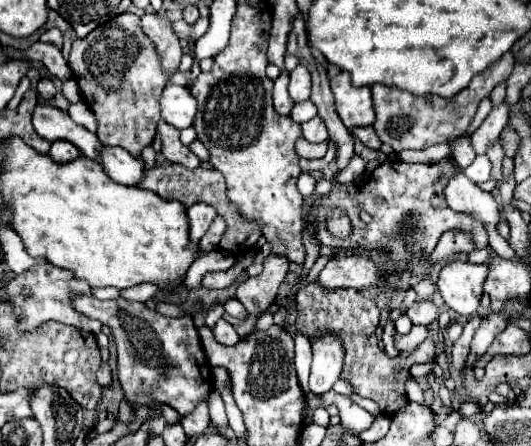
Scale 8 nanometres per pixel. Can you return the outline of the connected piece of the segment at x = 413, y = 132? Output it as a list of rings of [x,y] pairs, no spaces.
[[[505,53],[495,65],[491,65],[489,69],[485,69],[483,73],[473,77],[473,81],[469,83],[467,89],[463,89],[461,93],[457,93],[451,99],[443,99],[437,95],[417,97],[417,95],[405,93],[401,89],[393,89],[393,87],[385,87],[385,85],[373,85],[371,87],[373,105],[375,105],[375,113],[377,113],[373,129],[377,131],[379,139],[383,143],[389,143],[397,153],[403,149],[427,149],[431,145],[457,139],[465,133],[465,129],[473,121],[481,99],[489,97],[489,93],[493,91],[495,85],[509,79],[513,65],[515,65],[513,55]]]

